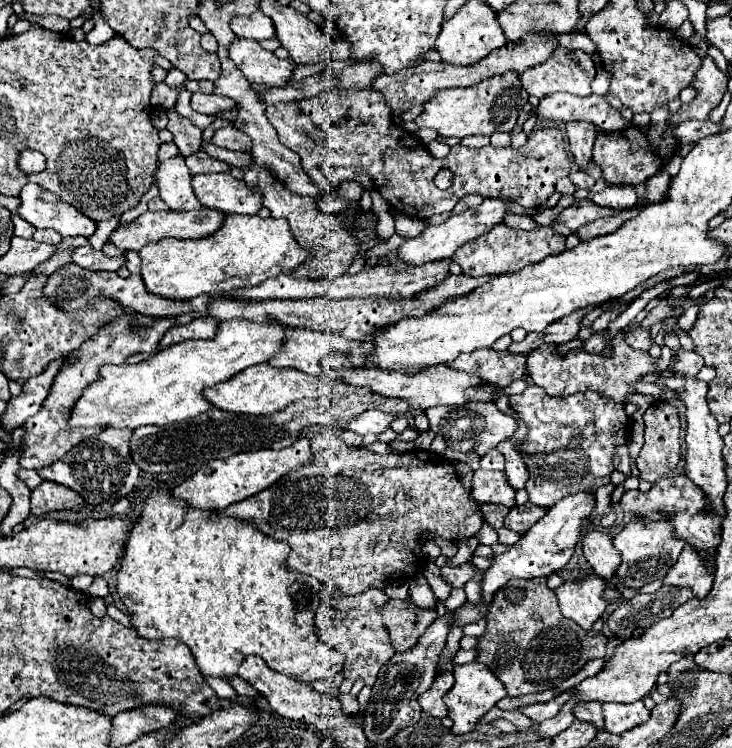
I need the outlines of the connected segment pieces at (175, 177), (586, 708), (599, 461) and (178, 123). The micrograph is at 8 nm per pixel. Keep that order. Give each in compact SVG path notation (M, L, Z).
M168 158L158 164L156 184L160 198L168 204L170 210L196 210L200 202L196 200L190 186L190 170L184 164L184 158Z
M582 702L580 708L576 708L576 716L582 722L594 724L598 732L604 730L604 716L602 716L602 706L598 702Z
M528 386L522 394L510 396L510 408L528 428L518 448L530 474L524 488L532 504L550 508L570 492L596 490L610 482L614 448L628 440L628 416L622 402L596 396L596 392L578 392L558 398L548 396L540 386Z
M168 110L168 130L174 134L174 144L180 148L184 158L202 150L202 130L192 126L188 118L176 114L174 110Z

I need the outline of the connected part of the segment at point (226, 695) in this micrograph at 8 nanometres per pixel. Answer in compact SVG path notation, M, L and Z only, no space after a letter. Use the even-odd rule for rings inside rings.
M206 678L206 682L210 684L210 688L218 694L218 698L222 700L230 700L230 698L236 698L236 690L226 682L226 680L220 680L220 678Z

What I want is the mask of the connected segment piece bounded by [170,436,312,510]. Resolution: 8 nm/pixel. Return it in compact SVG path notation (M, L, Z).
M300 436L292 446L282 450L256 450L256 452L240 452L230 456L228 460L212 460L204 464L192 478L182 482L180 486L172 488L170 494L174 498L184 500L190 508L198 510L224 510L232 506L234 502L240 502L244 498L250 498L270 484L274 484L278 478L282 478L288 470L294 470L302 464L306 464L312 458L310 442Z

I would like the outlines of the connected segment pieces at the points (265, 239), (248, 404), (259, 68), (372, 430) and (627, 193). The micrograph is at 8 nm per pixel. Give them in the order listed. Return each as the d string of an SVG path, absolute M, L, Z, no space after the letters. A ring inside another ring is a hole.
M226 214L226 220L220 228L220 232L202 238L202 240L160 240L152 242L138 250L138 256L142 260L142 280L148 292L170 298L170 300L192 300L200 294L206 294L210 298L220 298L230 290L238 288L252 288L266 278L278 276L284 270L296 268L304 260L308 260L308 252L298 246L294 240L288 222L276 220L276 218L260 218L260 216L238 216L238 214Z
M254 364L240 374L232 376L230 380L216 384L212 388L204 388L204 398L218 410L224 412L236 412L236 414L272 414L284 410L290 402L300 398L314 398L314 396L328 396L330 392L336 392L338 388L318 386L314 376L308 376L294 368L274 368L270 364Z
M236 40L230 46L230 58L236 60L236 66L252 84L282 88L292 80L294 62L276 58L274 52L264 50L256 40Z
M366 410L362 414L358 414L350 424L348 424L348 430L356 432L356 434L380 434L384 432L386 428L390 428L390 424L396 420L398 416L396 414L386 414L386 412L380 412L380 410Z
M606 186L604 190L592 194L592 200L598 206L608 206L608 208L634 208L636 206L636 192L632 186Z

